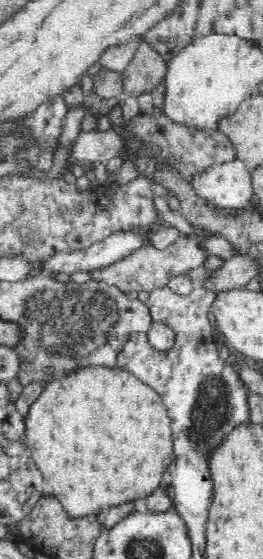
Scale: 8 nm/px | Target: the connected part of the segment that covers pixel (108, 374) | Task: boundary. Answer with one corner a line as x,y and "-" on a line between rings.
76,367
45,383
25,416
27,438
47,488
73,517
102,514
111,506
146,498
156,488
174,458
171,419
162,397
129,370
116,367

